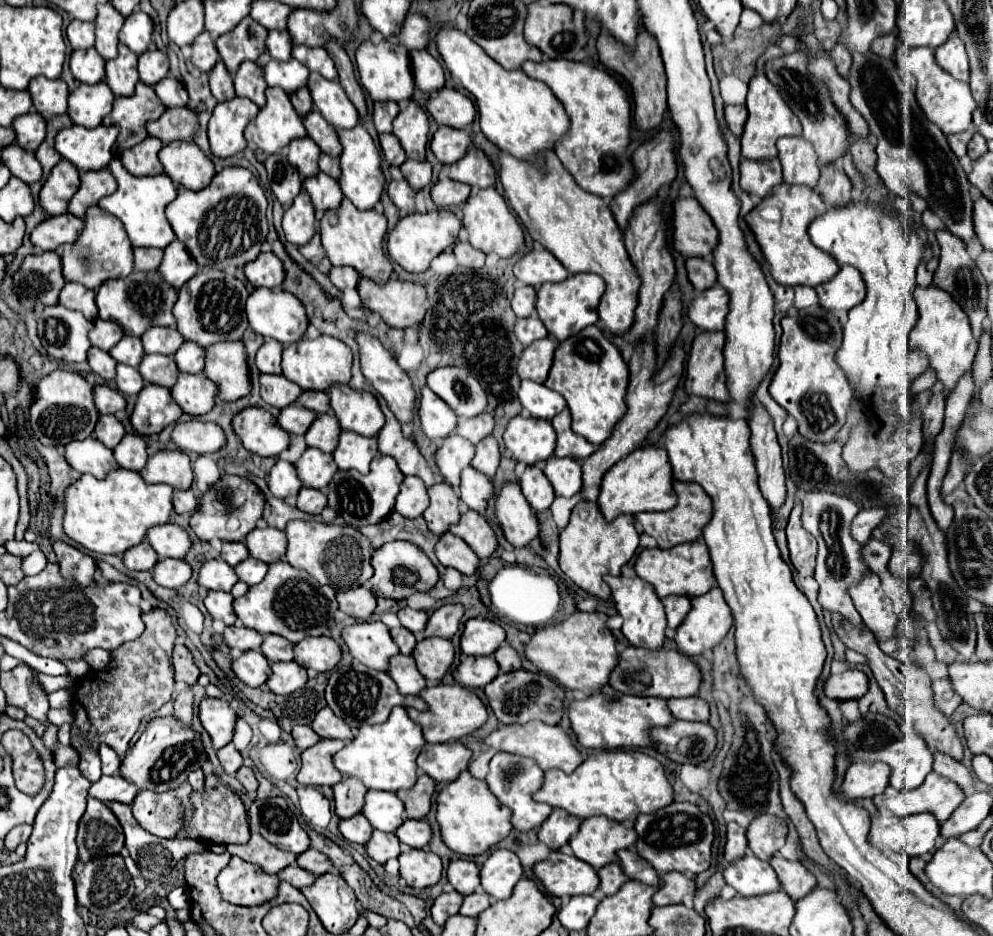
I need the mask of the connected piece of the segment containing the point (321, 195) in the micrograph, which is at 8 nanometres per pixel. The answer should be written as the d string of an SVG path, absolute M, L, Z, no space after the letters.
M319 172L319 174L311 176L311 178L305 178L303 188L309 192L311 202L313 202L317 212L325 212L325 210L337 208L341 204L343 192L341 192L337 180L323 174L323 172Z

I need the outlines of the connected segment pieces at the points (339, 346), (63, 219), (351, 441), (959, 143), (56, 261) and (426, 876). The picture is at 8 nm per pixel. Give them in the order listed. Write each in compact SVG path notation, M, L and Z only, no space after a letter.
M319 336L315 340L301 338L283 348L283 376L303 390L327 390L331 384L347 384L351 378L351 350L341 340Z
M61 214L53 218L45 218L33 232L31 242L41 250L57 250L63 244L73 244L81 232L83 220L77 216Z
M343 430L339 436L339 444L333 452L335 464L339 470L359 470L363 474L369 472L369 464L377 454L377 440L365 438L357 432Z
M971 126L967 132L961 132L961 134L947 136L947 140L949 140L949 146L951 146L951 150L957 154L957 158L961 158L961 156L965 156L965 154L967 154L967 142L969 142L969 138L973 136L973 132L975 132L975 128Z
M57 252L31 254L13 274L13 294L25 310L55 306L63 284L61 258Z
M405 850L399 854L399 874L411 888L429 888L441 878L441 858L431 850Z

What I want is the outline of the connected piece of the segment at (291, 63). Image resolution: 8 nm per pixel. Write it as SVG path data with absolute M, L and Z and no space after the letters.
M293 58L287 62L271 60L269 64L263 66L263 78L265 78L267 86L279 86L289 94L299 90L301 86L305 86L307 76L309 76L309 70Z

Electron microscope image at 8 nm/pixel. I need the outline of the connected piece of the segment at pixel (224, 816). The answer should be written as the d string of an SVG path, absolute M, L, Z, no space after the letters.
M207 774L205 776L205 784L203 784L203 792L193 790L189 796L191 808L193 808L193 816L191 820L185 824L185 828L181 830L183 838L191 838L197 842L205 842L207 846L211 844L245 844L249 840L249 822L247 822L247 812L243 808L241 798L231 792L217 774Z

